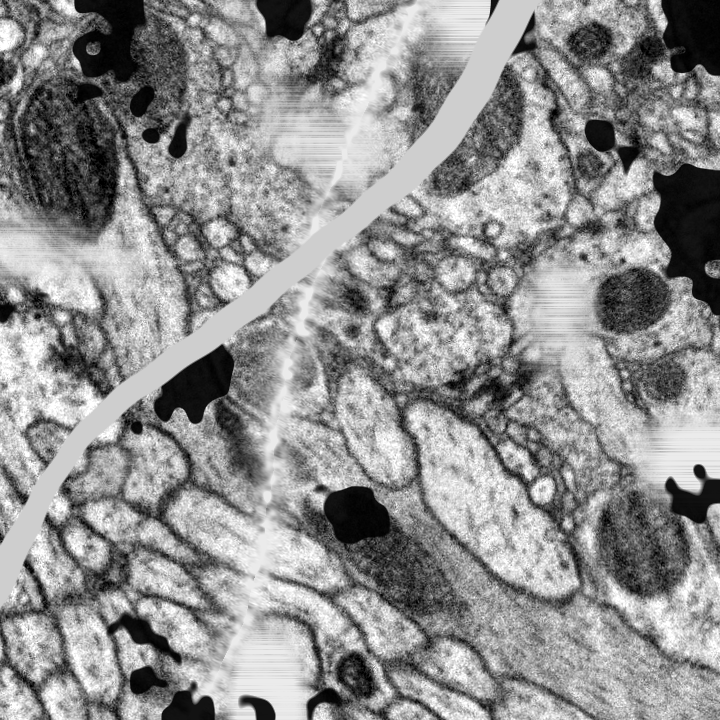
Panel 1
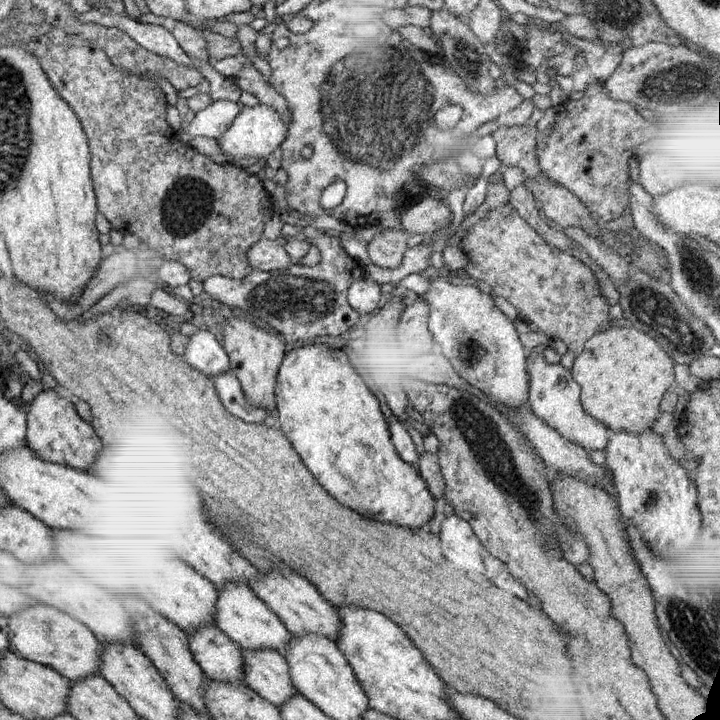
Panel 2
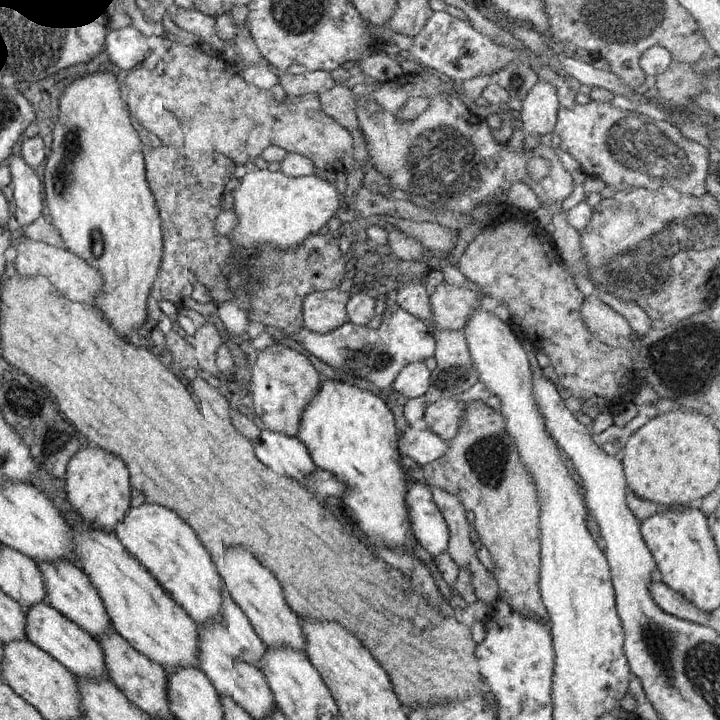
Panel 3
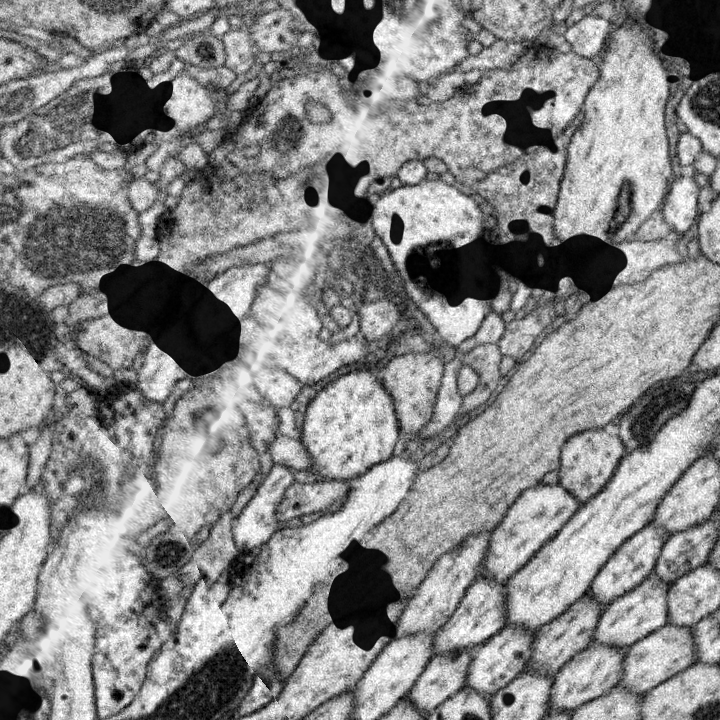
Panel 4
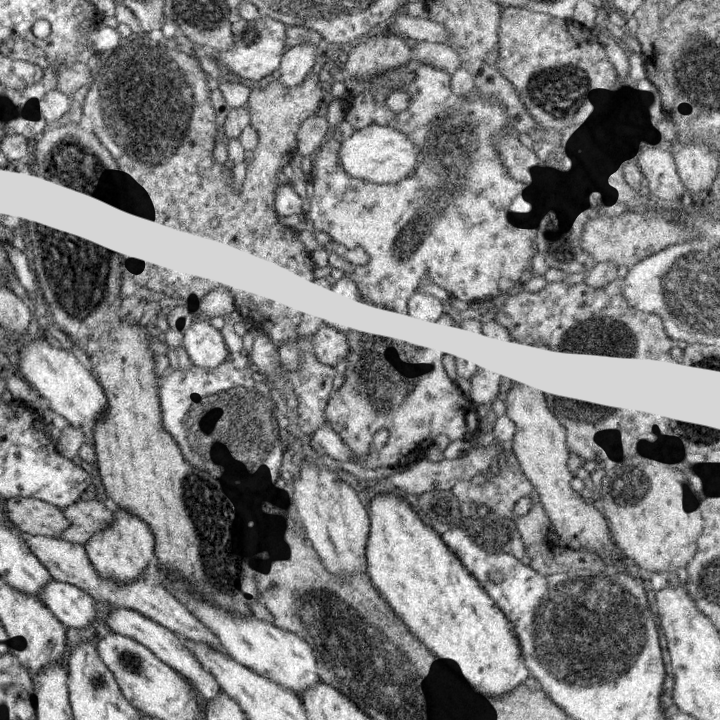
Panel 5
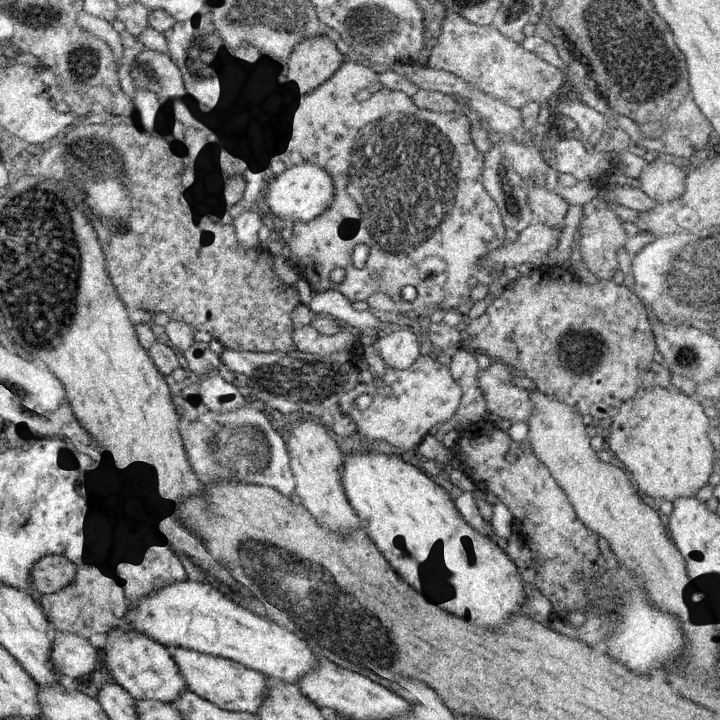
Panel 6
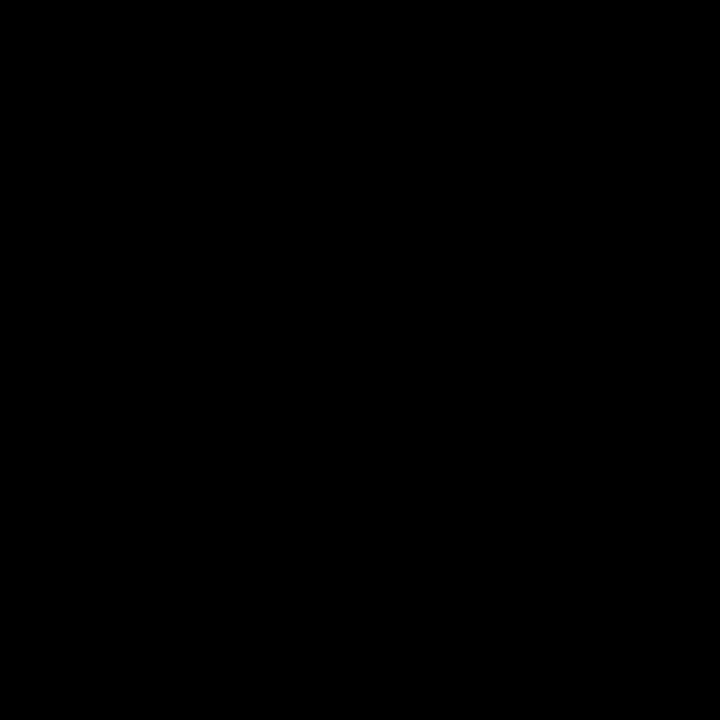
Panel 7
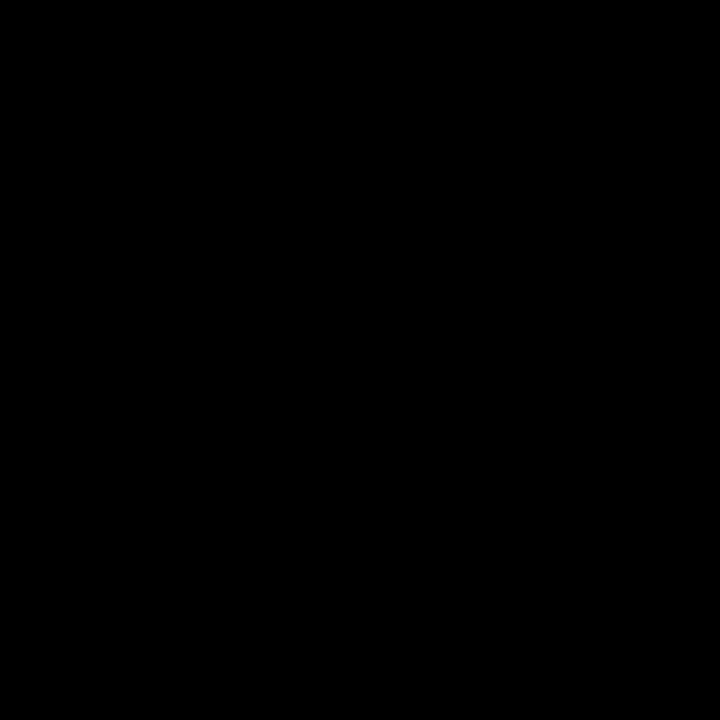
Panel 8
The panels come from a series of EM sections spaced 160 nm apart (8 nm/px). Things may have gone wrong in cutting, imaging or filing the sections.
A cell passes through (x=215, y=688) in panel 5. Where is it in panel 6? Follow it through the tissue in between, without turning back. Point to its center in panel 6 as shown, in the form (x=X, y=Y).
(x=140, y=665)

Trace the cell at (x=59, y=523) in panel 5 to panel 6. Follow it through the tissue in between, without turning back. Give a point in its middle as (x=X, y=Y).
(x=54, y=572)

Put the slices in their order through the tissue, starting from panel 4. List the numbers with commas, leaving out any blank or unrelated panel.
4, 3, 2, 6, 1, 5

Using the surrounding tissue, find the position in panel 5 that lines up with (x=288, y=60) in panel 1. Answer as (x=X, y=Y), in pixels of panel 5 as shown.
(x=288, y=99)

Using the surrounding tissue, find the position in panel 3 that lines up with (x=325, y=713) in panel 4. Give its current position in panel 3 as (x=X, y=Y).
(x=339, y=705)

